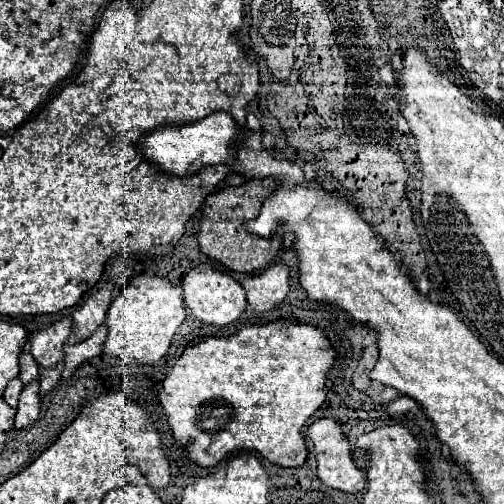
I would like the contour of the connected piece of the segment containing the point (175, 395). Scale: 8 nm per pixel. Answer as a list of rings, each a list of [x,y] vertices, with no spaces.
[[[278,319],[262,325],[248,325],[230,337],[206,337],[180,355],[162,381],[158,395],[168,415],[174,439],[186,449],[188,459],[200,467],[214,467],[236,449],[260,453],[274,465],[300,467],[306,461],[302,425],[326,399],[326,373],[334,365],[334,349],[320,329]]]

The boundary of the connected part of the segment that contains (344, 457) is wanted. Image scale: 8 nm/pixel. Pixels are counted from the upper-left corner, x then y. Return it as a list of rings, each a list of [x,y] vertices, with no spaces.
[[[316,419],[306,435],[310,437],[310,441],[314,443],[314,455],[318,461],[318,479],[338,491],[346,491],[346,493],[358,493],[366,487],[366,477],[364,473],[354,465],[352,455],[350,455],[350,445],[348,439],[342,435],[340,425],[334,419]]]

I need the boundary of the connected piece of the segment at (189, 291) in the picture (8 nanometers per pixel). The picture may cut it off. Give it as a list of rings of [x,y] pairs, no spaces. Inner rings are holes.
[[[196,267],[182,279],[182,291],[184,291],[184,305],[196,315],[200,321],[210,325],[228,325],[236,321],[244,307],[246,307],[246,293],[244,287],[240,287],[238,281],[234,281],[228,275],[222,275],[208,267]]]

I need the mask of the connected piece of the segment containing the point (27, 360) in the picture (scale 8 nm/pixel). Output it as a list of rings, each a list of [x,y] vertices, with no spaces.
[[[24,351],[20,355],[20,375],[18,377],[20,377],[22,385],[28,385],[28,383],[38,379],[38,365],[36,365],[34,357],[28,351]]]

